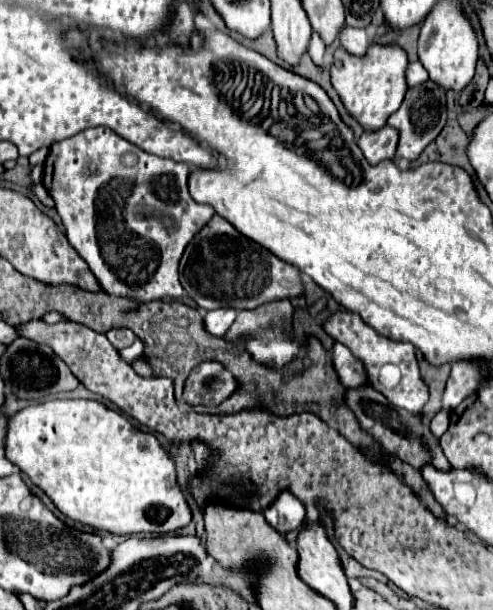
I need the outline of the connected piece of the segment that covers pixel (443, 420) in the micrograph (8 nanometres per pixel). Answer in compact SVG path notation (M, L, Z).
M441 409L441 411L433 417L433 421L431 421L431 431L433 431L437 437L441 437L441 435L447 431L447 427L449 427L449 413Z

